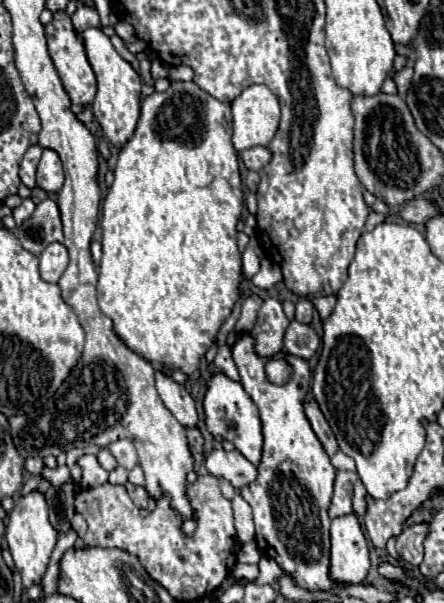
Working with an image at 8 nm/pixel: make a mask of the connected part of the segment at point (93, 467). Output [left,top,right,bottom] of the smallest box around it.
[76,455,108,489]

